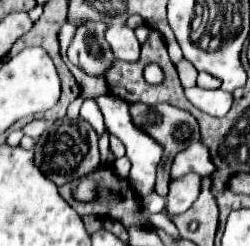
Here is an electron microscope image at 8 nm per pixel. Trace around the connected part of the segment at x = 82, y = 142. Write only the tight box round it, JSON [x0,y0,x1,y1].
[36,119,100,187]

